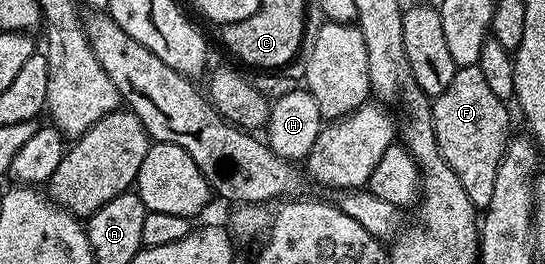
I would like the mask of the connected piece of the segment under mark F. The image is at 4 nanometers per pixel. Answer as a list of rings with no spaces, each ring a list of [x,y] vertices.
[[[472,64],[458,68],[455,78],[451,78],[451,86],[447,86],[443,94],[432,97],[431,107],[435,142],[439,142],[447,166],[455,170],[474,208],[488,208],[491,193],[495,191],[495,174],[499,174],[499,164],[511,139],[506,101],[495,98],[495,93],[483,78],[483,70]]]

